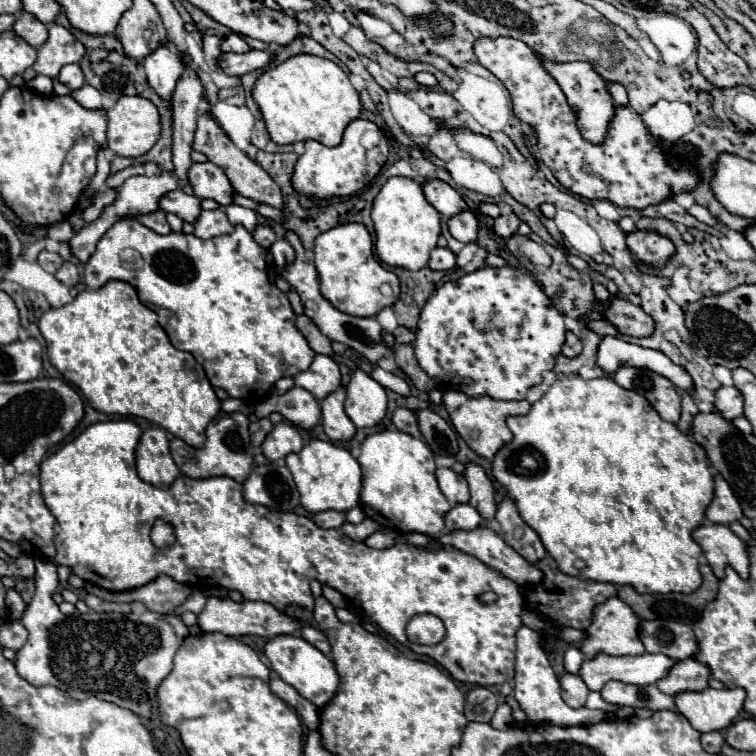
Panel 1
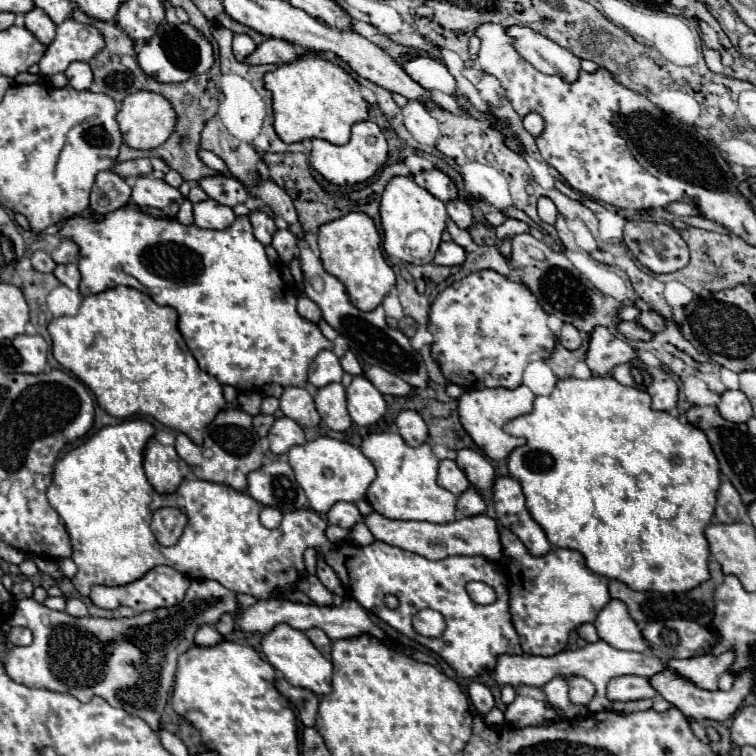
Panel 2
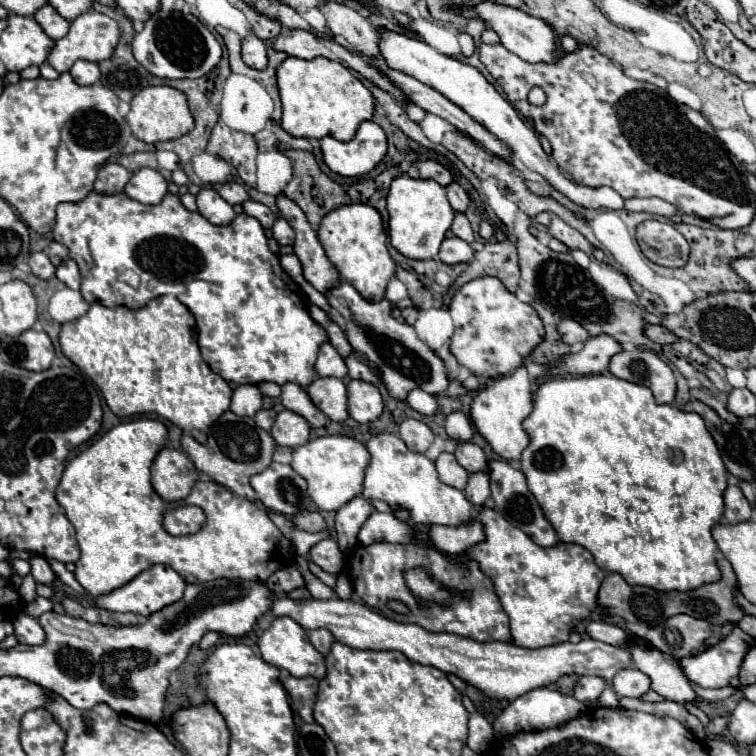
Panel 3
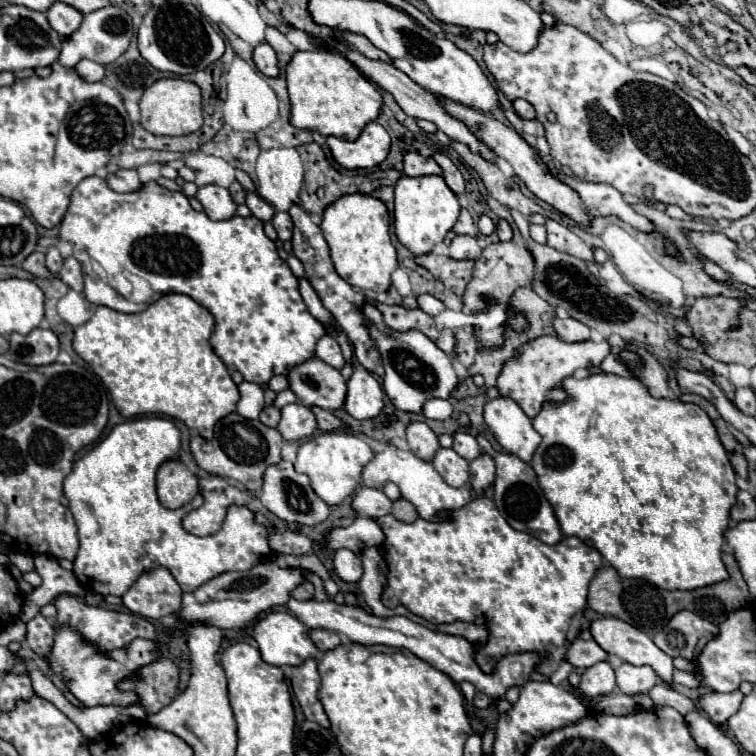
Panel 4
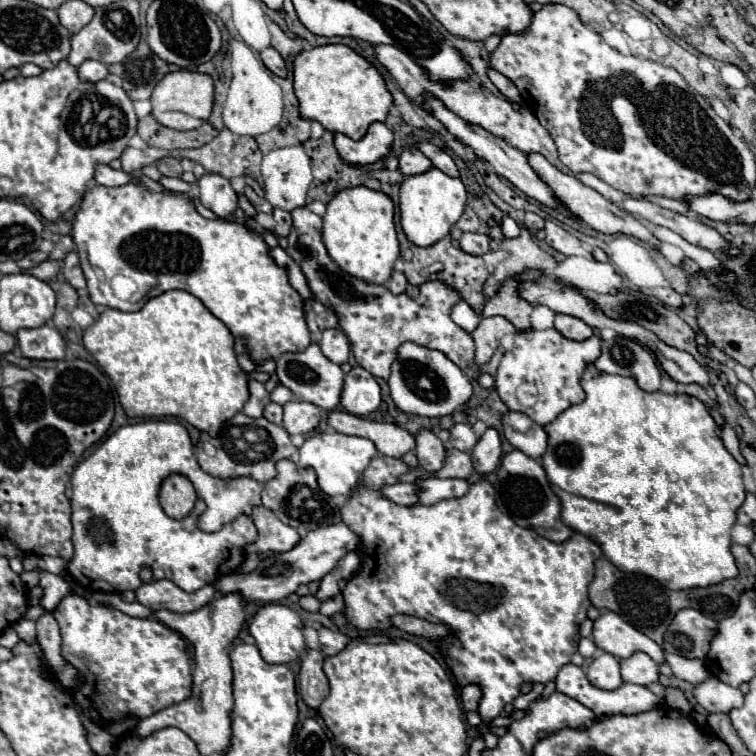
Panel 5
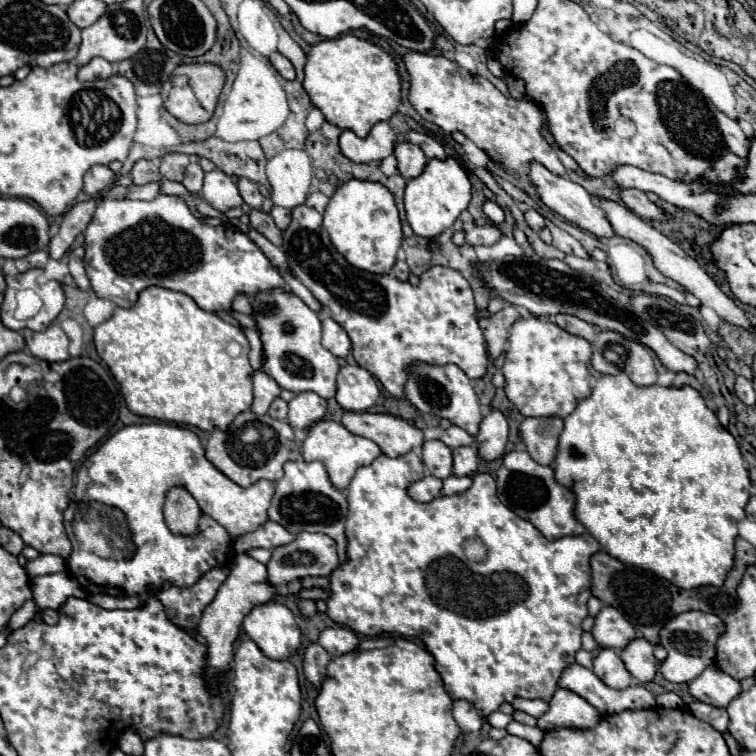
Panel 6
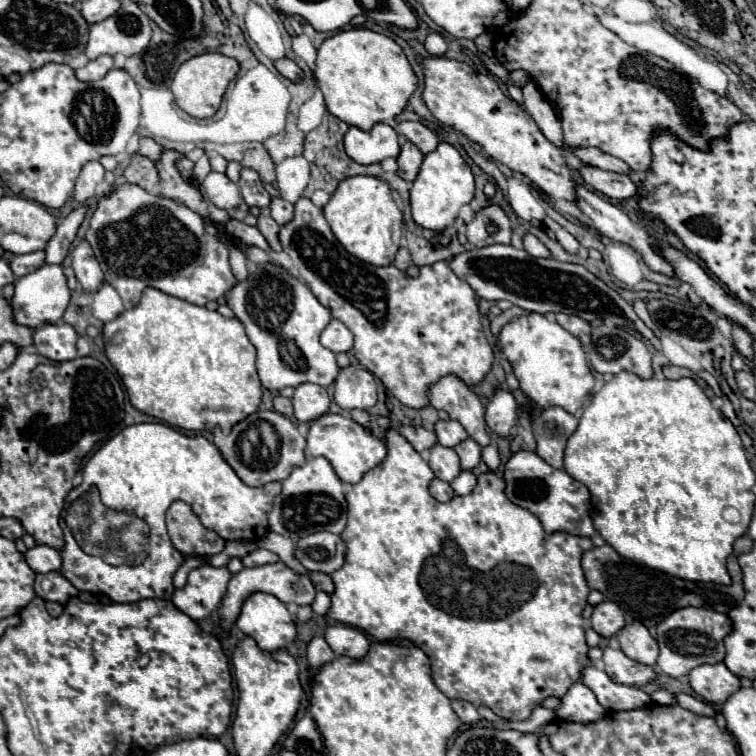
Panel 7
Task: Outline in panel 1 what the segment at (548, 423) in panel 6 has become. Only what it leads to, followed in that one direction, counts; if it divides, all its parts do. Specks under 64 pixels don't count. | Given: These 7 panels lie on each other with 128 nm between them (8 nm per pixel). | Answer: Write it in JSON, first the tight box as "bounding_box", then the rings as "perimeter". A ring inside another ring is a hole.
{"bounding_box":[444,390,530,460],"perimeter":[[[448,390],[444,394],[444,404],[450,412],[450,420],[458,434],[466,440],[466,444],[482,458],[492,460],[496,452],[512,440],[512,432],[506,426],[506,416],[526,414],[530,410],[530,402],[524,400],[492,400],[490,396],[468,396],[458,390]]]}

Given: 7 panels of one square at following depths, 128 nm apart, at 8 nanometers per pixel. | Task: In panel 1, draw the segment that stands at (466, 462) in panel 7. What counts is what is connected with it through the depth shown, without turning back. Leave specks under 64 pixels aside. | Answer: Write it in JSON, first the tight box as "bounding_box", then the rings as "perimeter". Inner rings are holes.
{"bounding_box":[436,468,470,504],"perimeter":[[[438,468],[436,470],[436,478],[440,484],[442,494],[448,498],[448,502],[460,504],[460,502],[468,502],[470,494],[468,494],[468,482],[462,474],[450,470],[450,468]]]}

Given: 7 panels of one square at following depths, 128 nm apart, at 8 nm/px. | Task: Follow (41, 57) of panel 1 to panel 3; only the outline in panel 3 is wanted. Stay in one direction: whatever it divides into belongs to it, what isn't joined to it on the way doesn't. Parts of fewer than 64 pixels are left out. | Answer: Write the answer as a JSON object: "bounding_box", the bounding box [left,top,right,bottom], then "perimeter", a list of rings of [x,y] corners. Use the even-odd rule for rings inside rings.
{"bounding_box":[48,10,120,72],"perimeter":[[[92,10],[92,12],[86,12],[86,14],[78,16],[76,20],[72,20],[70,32],[64,38],[56,40],[56,46],[48,56],[48,64],[52,68],[56,68],[58,72],[66,72],[80,58],[90,60],[90,62],[108,60],[108,56],[112,56],[112,52],[116,50],[118,42],[120,42],[120,26],[116,24],[116,20],[112,20],[106,14],[100,14],[100,12]]]}

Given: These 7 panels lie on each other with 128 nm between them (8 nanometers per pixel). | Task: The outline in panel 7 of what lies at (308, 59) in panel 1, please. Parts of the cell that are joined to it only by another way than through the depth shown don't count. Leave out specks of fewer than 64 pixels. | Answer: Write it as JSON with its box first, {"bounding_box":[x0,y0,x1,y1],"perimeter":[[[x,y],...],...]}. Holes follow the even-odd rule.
{"bounding_box":[314,28,418,130],"perimeter":[[[370,28],[342,30],[326,38],[318,48],[314,76],[328,112],[360,130],[370,130],[380,122],[392,124],[418,88],[418,78],[404,50],[392,38]]]}

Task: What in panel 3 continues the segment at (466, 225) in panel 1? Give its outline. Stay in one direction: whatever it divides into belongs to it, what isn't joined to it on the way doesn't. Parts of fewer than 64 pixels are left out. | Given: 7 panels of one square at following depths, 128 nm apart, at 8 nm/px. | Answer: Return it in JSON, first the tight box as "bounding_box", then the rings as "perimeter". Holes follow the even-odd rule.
{"bounding_box":[446,180,468,212],"perimeter":[[[456,180],[452,184],[448,184],[446,196],[448,196],[448,200],[456,212],[464,212],[468,208],[468,194],[464,192],[464,188]]]}

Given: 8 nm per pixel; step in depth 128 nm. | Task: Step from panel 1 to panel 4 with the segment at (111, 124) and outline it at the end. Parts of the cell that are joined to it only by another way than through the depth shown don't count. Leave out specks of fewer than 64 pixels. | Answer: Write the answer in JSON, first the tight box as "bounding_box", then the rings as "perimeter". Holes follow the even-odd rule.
{"bounding_box":[140,78,204,136],"perimeter":[[[164,78],[152,84],[144,90],[144,96],[140,100],[142,118],[140,124],[160,136],[186,136],[202,128],[204,124],[204,112],[202,112],[202,92],[198,84],[192,84],[182,78]]]}

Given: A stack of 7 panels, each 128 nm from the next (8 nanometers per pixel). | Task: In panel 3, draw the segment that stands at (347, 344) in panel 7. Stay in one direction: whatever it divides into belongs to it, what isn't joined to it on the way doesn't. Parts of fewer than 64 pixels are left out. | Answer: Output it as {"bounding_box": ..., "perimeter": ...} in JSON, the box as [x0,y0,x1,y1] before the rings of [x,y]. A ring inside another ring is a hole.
{"bounding_box":[316,342,348,378],"perimeter":[[[328,342],[320,346],[318,360],[316,360],[316,372],[318,376],[336,376],[336,378],[344,378],[348,374],[342,356]]]}

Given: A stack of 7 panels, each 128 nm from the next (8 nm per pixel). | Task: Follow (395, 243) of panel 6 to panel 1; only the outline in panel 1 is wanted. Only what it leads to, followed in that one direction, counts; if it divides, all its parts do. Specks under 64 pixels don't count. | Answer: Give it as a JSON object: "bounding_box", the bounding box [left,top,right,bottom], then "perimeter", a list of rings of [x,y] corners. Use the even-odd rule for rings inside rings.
{"bounding_box":[314,222,400,316],"perimeter":[[[348,222],[348,224],[340,224],[336,228],[330,228],[328,232],[322,232],[316,238],[316,246],[314,246],[314,264],[316,270],[320,274],[320,288],[322,294],[342,312],[352,314],[352,316],[376,316],[384,306],[392,306],[400,294],[400,282],[398,276],[394,272],[388,272],[376,258],[374,258],[374,248],[372,248],[372,236],[368,232],[368,228],[360,222]],[[382,284],[390,284],[390,288],[394,290],[392,296],[384,296],[380,292]]]}

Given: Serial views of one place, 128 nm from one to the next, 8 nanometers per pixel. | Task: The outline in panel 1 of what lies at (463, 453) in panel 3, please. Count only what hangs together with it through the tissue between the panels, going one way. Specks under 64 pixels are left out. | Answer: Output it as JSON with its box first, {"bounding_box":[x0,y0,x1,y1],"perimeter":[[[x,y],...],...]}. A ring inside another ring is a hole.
{"bounding_box":[464,462,496,518],"perimeter":[[[476,462],[464,464],[464,478],[468,480],[470,486],[470,504],[482,514],[482,518],[494,518],[496,502],[494,502],[492,478]]]}

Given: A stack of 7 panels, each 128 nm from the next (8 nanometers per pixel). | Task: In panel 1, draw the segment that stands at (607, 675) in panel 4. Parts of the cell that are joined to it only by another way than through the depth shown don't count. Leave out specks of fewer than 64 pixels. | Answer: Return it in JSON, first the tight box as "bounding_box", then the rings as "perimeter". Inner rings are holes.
{"bounding_box":[560,674,588,708],"perimeter":[[[564,674],[560,678],[560,684],[562,684],[562,696],[564,696],[564,702],[572,708],[582,708],[586,704],[586,698],[588,698],[588,686],[584,684],[584,680],[576,674]]]}

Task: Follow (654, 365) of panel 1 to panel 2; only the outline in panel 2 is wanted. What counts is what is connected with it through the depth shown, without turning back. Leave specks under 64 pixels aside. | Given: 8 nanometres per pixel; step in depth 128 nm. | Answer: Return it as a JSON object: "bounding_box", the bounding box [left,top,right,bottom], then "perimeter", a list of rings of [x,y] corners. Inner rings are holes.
{"bounding_box":[586,326,636,376],"perimeter":[[[596,326],[594,332],[590,334],[588,352],[586,352],[586,366],[594,374],[606,376],[612,372],[612,368],[616,364],[630,362],[634,356],[636,356],[634,348],[628,342],[616,338],[608,328]]]}

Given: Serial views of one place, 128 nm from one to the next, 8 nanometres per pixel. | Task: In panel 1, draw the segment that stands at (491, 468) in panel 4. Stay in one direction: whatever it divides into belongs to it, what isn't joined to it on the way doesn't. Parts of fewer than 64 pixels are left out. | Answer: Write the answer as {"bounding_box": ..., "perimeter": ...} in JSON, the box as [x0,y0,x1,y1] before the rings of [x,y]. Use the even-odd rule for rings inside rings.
{"bounding_box":[446,504,482,530],"perimeter":[[[456,504],[448,514],[446,514],[446,530],[472,530],[482,522],[480,512],[472,508],[470,504]]]}

